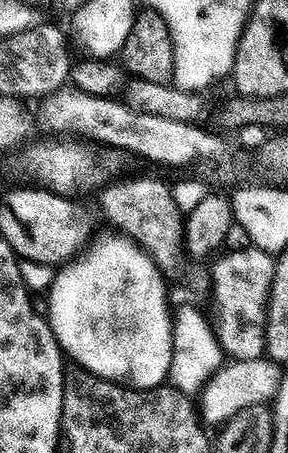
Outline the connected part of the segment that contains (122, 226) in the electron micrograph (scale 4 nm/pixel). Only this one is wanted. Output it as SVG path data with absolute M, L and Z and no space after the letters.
M152 179L136 183L126 181L108 187L101 192L102 211L115 223L115 228L139 243L151 257L164 261L165 266L178 267L188 259L186 250L186 219L174 199L170 187Z

